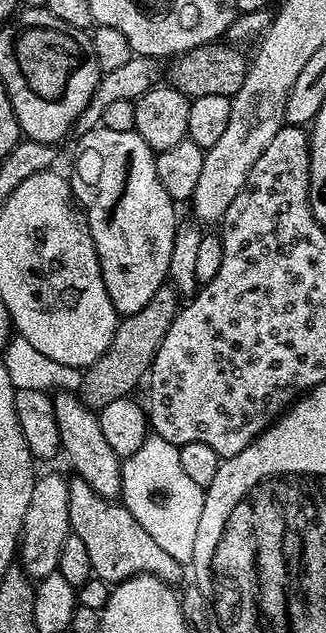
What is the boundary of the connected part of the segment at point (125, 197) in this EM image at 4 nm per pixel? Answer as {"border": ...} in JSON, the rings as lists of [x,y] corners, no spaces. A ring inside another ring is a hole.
{"border":[[[99,125],[96,129],[79,135],[78,141],[80,143],[76,146],[76,159],[72,162],[72,174],[70,173],[72,193],[75,201],[86,211],[88,227],[92,233],[96,251],[100,257],[102,280],[106,284],[106,292],[114,304],[117,315],[127,316],[134,312],[142,312],[142,308],[146,308],[146,304],[150,304],[150,300],[154,297],[154,292],[158,292],[158,288],[165,285],[168,278],[170,256],[174,252],[174,236],[176,235],[178,225],[178,217],[176,218],[176,210],[178,210],[177,203],[173,202],[170,196],[166,196],[166,188],[162,188],[161,182],[158,181],[156,154],[148,147],[146,140],[142,140],[142,136],[136,134],[135,130],[131,130],[130,132],[110,132],[110,128]]]}

